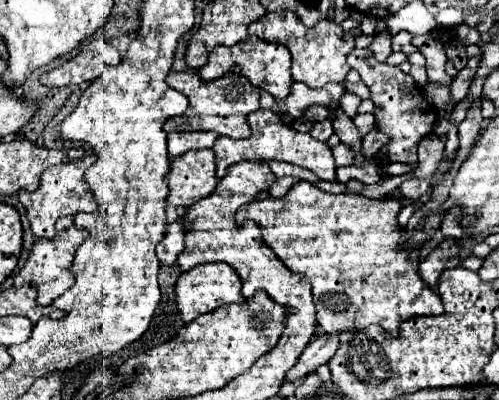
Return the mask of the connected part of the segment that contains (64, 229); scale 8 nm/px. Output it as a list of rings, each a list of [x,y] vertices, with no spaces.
[[[64,216],[64,218],[60,218],[56,222],[56,236],[54,238],[50,238],[50,240],[36,240],[36,244],[34,244],[34,248],[30,252],[28,262],[18,272],[28,284],[36,286],[36,290],[38,290],[36,302],[48,306],[48,304],[52,304],[54,298],[64,294],[74,284],[74,278],[70,274],[70,264],[74,260],[74,252],[76,252],[78,244],[82,240],[86,240],[86,236],[88,236],[86,230],[80,230],[80,228],[74,226],[72,216]]]

